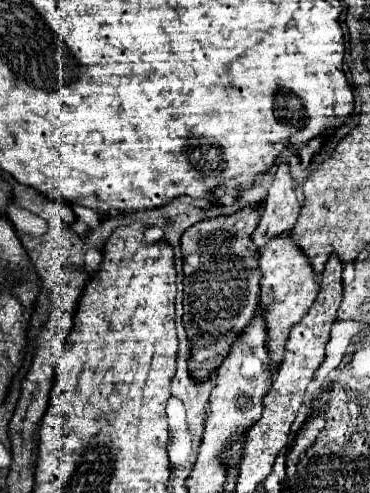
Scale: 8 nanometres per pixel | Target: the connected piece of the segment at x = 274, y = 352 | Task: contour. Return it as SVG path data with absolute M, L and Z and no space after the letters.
M278 236L268 248L260 250L260 304L258 310L264 314L266 332L268 332L268 350L270 350L270 366L272 374L278 372L282 364L284 344L288 340L288 334L294 324L298 324L310 310L312 302L318 296L318 280L312 272L312 266L308 264L308 258L296 248L294 240L290 236Z

